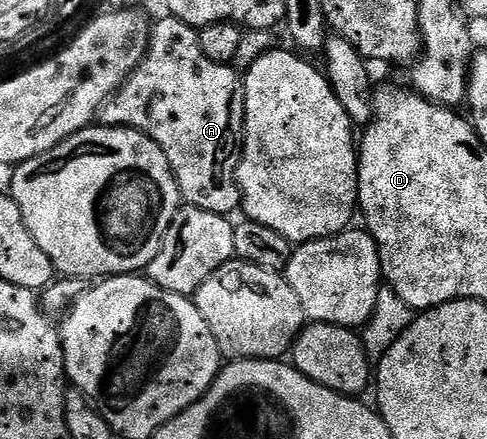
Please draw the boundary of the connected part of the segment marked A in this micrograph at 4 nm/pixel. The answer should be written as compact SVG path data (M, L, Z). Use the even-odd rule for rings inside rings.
M166 16L158 23L157 21L151 27L151 39L147 45L147 55L141 60L141 64L127 78L126 84L121 87L117 93L112 94L106 102L103 103L97 115L98 121L105 126L125 126L133 130L139 130L147 138L153 141L165 152L169 160L171 170L175 173L175 179L179 185L179 193L182 201L188 206L196 206L205 212L222 214L224 216L234 215L234 210L238 211L241 206L241 195L239 192L239 156L243 153L243 113L245 112L245 100L243 99L243 79L240 71L235 71L234 65L225 62L214 62L201 52L199 47L199 30L182 22L180 18Z

